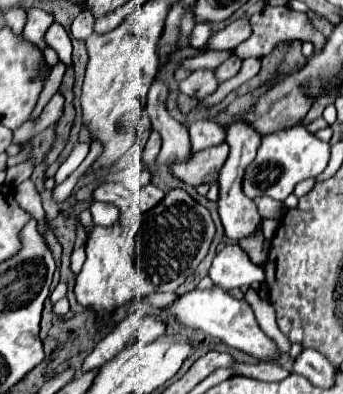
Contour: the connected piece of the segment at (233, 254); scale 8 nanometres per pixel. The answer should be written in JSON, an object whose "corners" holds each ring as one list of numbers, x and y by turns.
{"corners":[[227,245,215,255,209,277,213,279,213,283,225,289,235,289,261,283,265,279,265,273,261,267,249,261,249,257,241,251,239,245]]}

